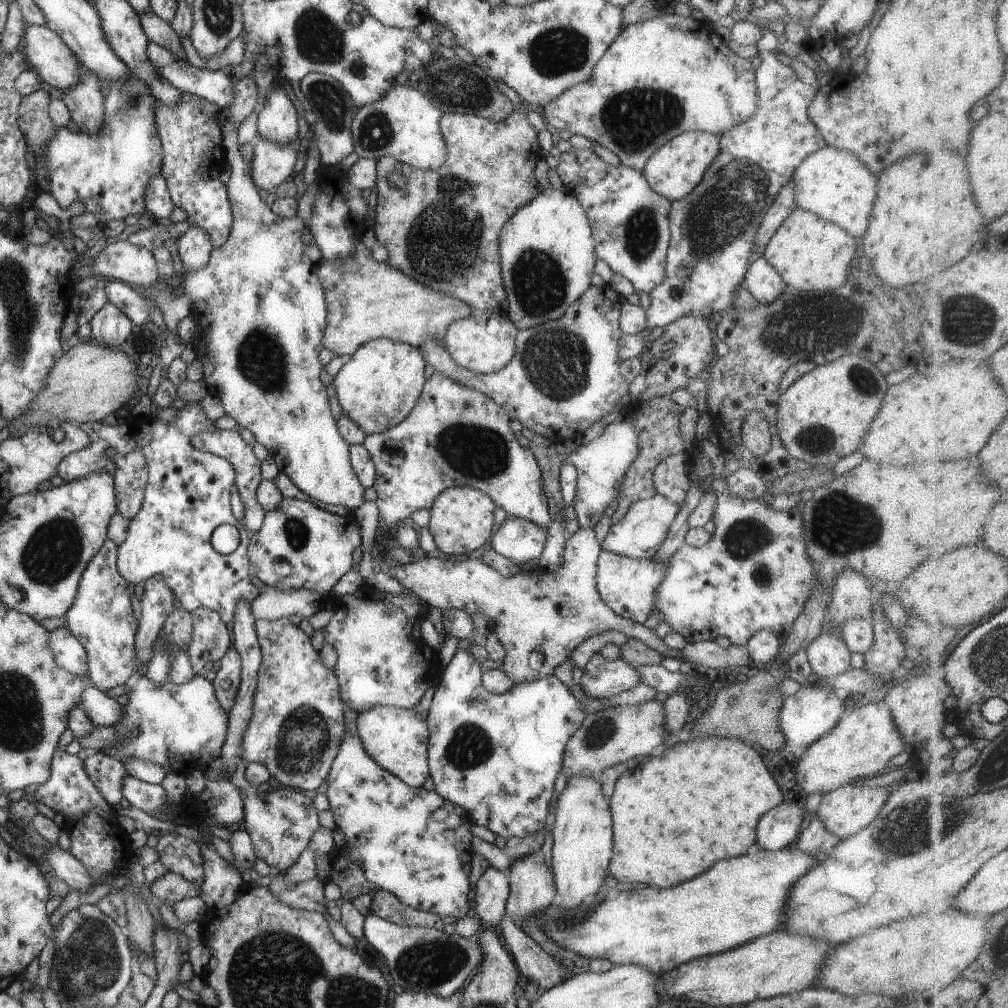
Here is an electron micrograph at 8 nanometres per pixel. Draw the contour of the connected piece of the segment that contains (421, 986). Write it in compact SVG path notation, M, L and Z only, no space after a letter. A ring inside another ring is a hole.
M368 913L363 924L364 940L382 956L391 984L397 991L423 992L444 998L451 997L457 988L462 988L483 960L483 952L477 942L447 935L443 931L419 926L404 926L389 923Z

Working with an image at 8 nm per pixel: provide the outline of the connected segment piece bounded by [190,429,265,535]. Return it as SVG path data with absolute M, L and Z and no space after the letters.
M219 429L213 430L213 432L195 434L195 436L191 436L190 442L195 450L222 457L233 468L234 483L237 487L241 503L243 503L243 528L245 528L250 535L255 534L261 527L265 511L263 511L263 508L261 508L256 500L256 489L259 482L261 482L260 462L255 458L252 447L245 444L237 432Z

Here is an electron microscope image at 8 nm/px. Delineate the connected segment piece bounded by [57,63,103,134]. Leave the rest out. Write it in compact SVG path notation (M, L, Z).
M78 63L77 82L67 90L57 89L60 100L69 112L70 120L85 134L89 132L97 134L101 128L103 96L101 96L100 85L99 78Z

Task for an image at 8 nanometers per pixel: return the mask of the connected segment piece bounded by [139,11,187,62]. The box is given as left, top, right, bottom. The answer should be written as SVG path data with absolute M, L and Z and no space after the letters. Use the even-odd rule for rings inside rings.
M149 11L145 12L143 16L139 16L139 24L141 24L148 41L161 46L161 48L167 48L171 54L175 54L177 58L183 58L187 62L180 38L171 30L169 23L163 22L161 18Z

